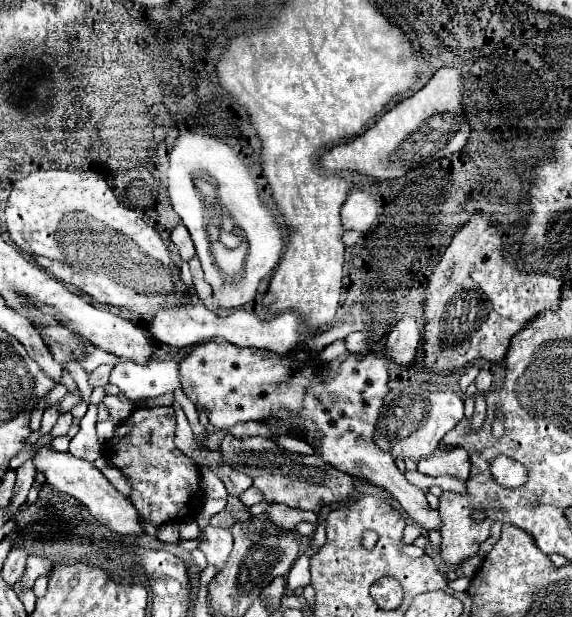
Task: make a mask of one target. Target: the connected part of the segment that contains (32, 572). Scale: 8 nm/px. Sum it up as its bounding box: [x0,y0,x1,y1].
[23,557,51,587]

